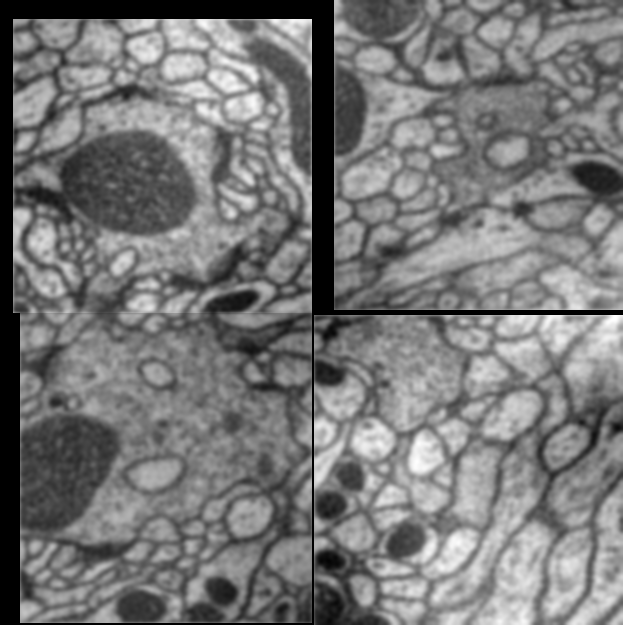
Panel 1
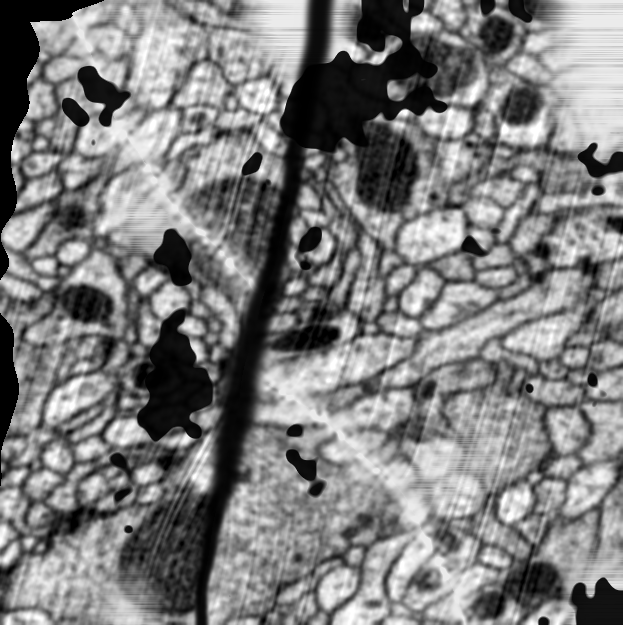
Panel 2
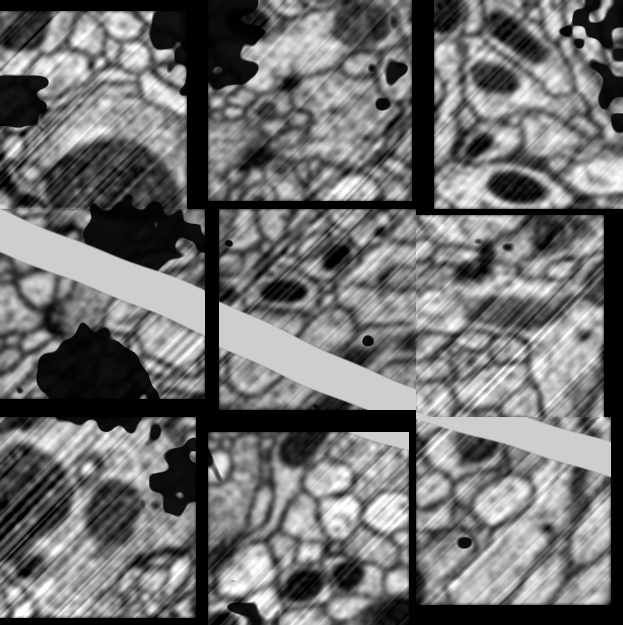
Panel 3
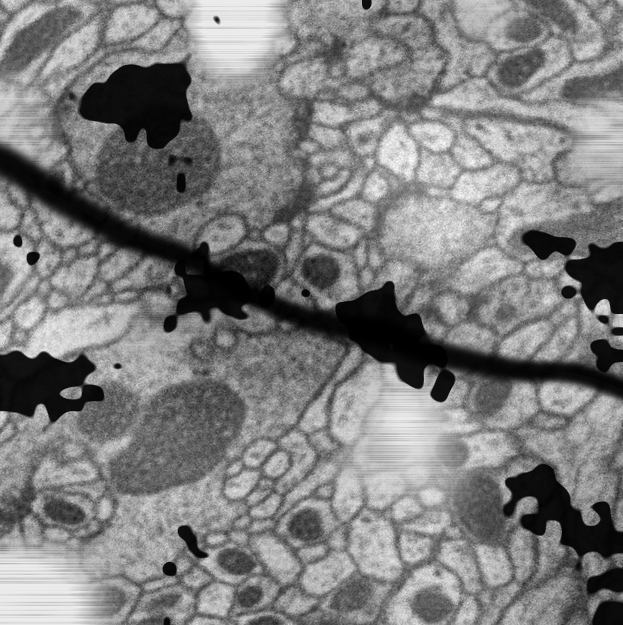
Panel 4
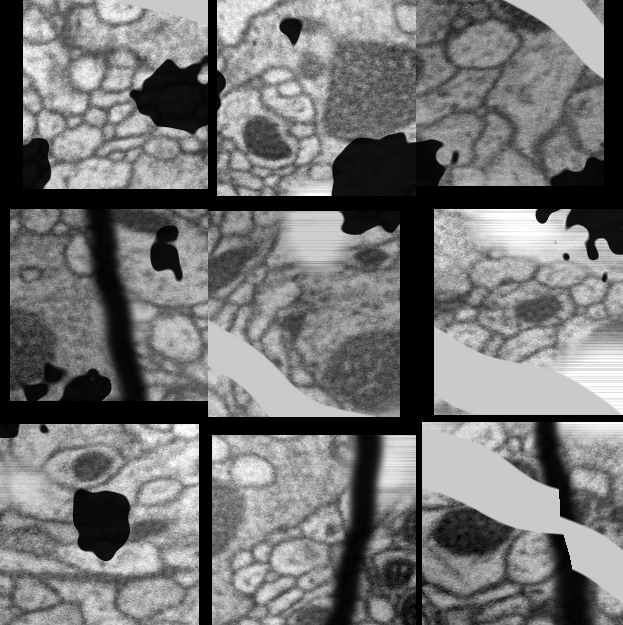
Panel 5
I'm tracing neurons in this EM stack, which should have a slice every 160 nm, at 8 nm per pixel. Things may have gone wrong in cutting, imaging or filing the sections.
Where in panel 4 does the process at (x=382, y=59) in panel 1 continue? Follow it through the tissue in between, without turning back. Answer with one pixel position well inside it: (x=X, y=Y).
(x=466, y=58)

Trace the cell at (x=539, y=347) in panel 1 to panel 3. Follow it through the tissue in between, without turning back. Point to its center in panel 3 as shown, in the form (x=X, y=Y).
(x=472, y=442)

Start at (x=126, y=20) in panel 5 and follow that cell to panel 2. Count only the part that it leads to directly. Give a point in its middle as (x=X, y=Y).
(x=172, y=301)

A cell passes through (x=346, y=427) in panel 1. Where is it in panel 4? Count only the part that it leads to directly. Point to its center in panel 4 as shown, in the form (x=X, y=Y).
(x=349, y=499)

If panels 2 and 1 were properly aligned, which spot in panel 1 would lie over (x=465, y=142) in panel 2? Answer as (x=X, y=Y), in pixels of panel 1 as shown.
(x=403, y=80)

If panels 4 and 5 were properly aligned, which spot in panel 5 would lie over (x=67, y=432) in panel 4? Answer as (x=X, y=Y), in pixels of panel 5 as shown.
(x=272, y=76)

